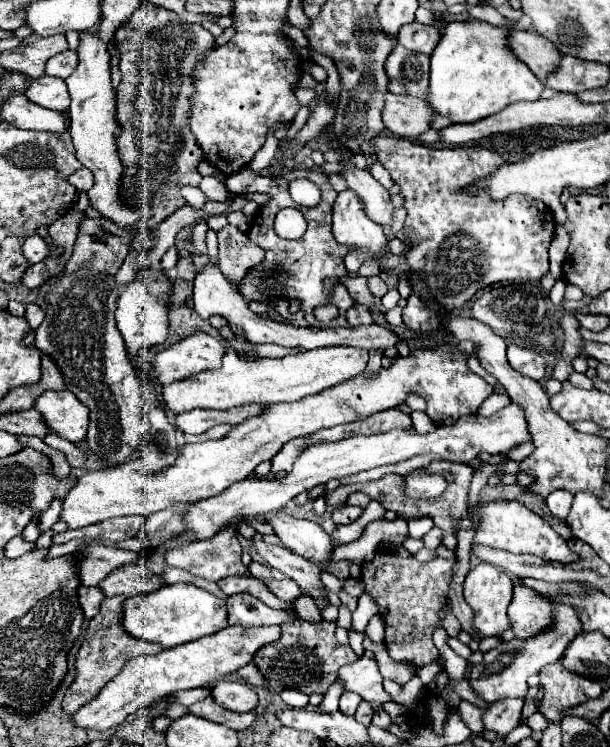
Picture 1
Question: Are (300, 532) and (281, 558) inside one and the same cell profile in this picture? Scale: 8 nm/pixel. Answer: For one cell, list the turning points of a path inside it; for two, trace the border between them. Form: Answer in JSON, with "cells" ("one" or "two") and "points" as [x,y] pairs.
{"cells":"two","points":[[284,547],[294,552],[294,554],[297,554],[298,556],[302,556],[302,558],[309,560],[311,563],[314,563],[315,565],[322,567]]}

